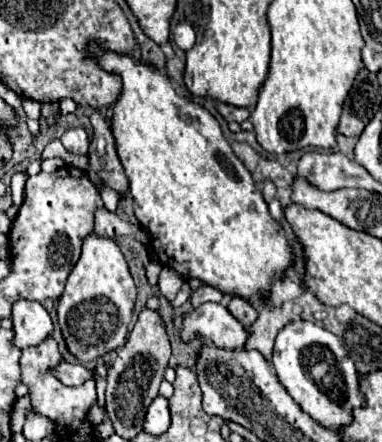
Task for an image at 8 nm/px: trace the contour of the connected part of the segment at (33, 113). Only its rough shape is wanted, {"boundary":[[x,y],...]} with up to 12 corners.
{"boundary":[[22,100],[28,118],[40,120],[40,104],[36,100]]}

